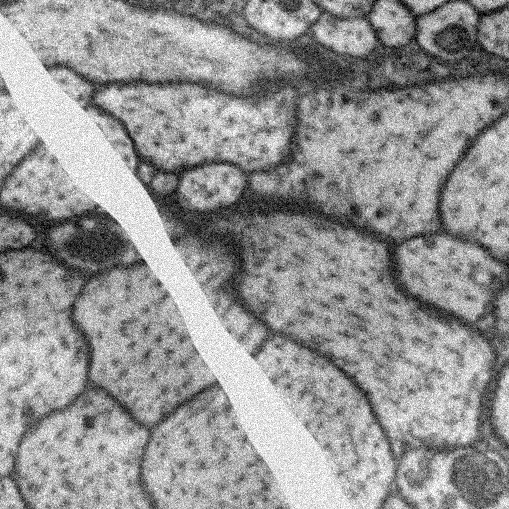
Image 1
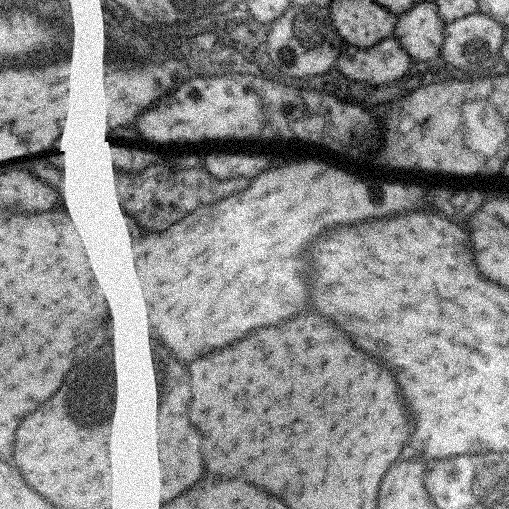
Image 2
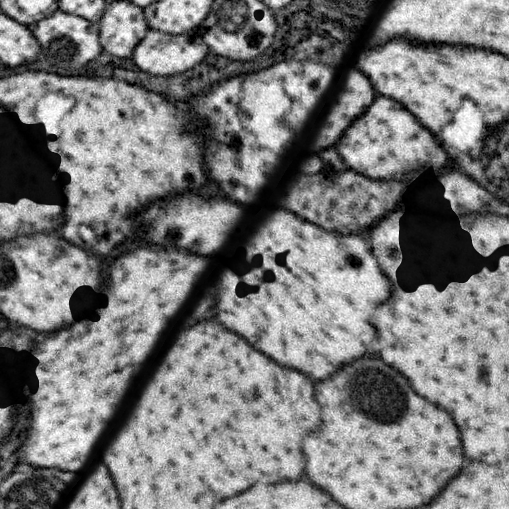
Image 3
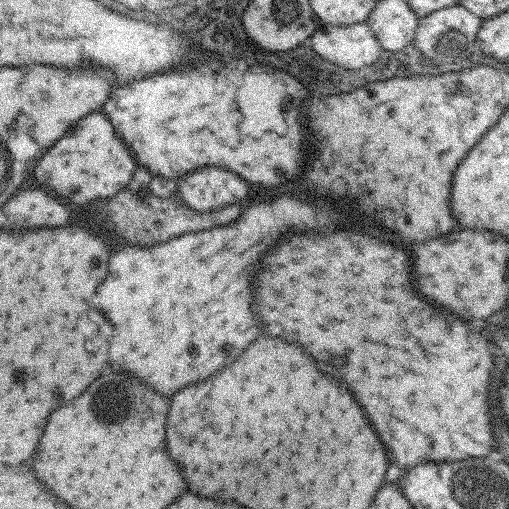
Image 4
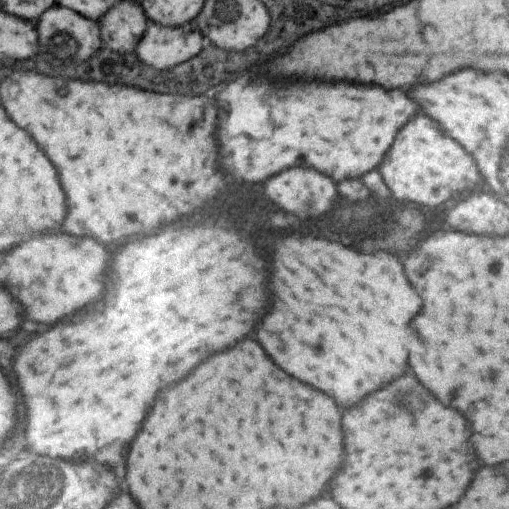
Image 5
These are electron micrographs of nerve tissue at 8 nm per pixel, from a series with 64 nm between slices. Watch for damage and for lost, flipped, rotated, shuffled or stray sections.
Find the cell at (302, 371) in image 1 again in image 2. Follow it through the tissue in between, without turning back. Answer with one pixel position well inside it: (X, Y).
(295, 411)

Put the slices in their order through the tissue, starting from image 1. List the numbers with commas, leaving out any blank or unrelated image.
1, 5, 4, 3, 2

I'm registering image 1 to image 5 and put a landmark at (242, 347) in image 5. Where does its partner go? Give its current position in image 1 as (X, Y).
(281, 336)

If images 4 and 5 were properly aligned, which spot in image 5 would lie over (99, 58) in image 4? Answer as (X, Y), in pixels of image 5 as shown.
(409, 58)

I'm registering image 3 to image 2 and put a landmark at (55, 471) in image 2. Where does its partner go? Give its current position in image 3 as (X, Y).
(415, 471)

